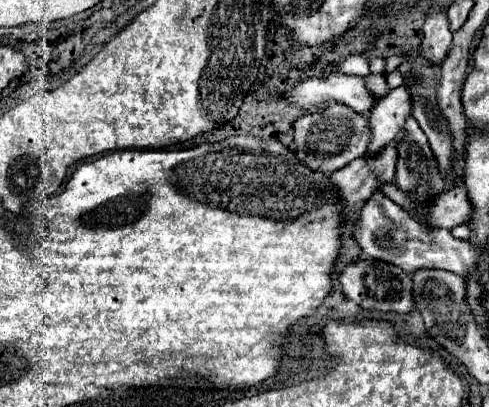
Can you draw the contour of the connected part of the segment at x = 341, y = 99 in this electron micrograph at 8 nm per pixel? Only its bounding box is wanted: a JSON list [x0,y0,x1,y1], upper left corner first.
[284,73,376,113]

